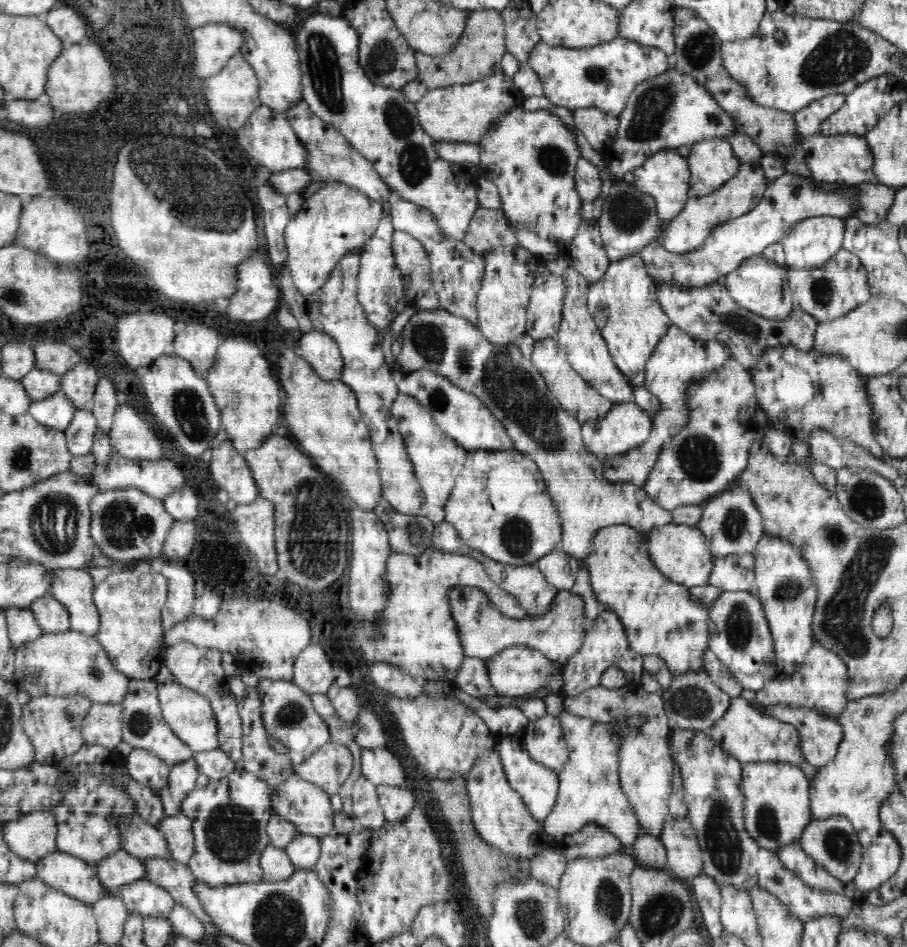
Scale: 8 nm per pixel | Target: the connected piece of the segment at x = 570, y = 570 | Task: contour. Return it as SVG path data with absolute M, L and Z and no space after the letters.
M558 548L537 560L536 566L557 590L571 590L580 562Z

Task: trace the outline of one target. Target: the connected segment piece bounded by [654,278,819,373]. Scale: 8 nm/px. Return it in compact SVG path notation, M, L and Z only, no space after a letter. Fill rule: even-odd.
M655 280L657 302L662 311L692 338L722 341L735 359L747 372L756 370L756 364L764 358L765 351L774 347L791 346L804 351L812 350L815 332L819 323L810 314L793 310L786 320L764 318L751 310L739 306L726 289L722 280L700 287L684 287L662 280Z

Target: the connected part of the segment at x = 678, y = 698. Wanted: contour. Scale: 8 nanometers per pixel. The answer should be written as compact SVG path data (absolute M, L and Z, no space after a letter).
M705 670L685 672L672 678L672 684L661 695L669 724L677 728L708 732L726 716L731 698L716 686Z

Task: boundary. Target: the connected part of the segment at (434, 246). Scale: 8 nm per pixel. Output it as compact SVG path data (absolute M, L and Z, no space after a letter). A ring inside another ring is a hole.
M398 192L389 196L390 212L395 230L403 231L416 238L425 246L432 265L432 287L442 308L453 315L465 318L476 324L477 295L485 273L485 258L470 250L462 241L446 237L430 210L414 202L404 200Z

